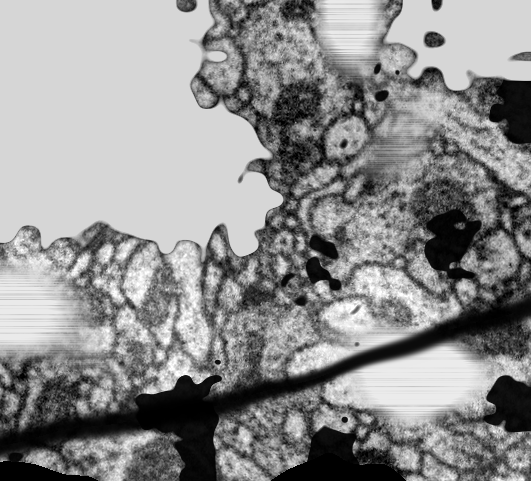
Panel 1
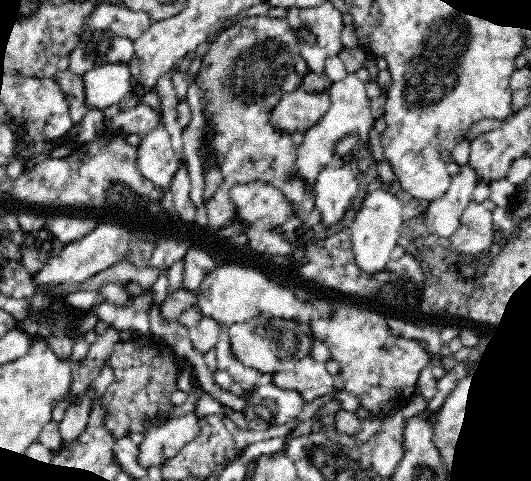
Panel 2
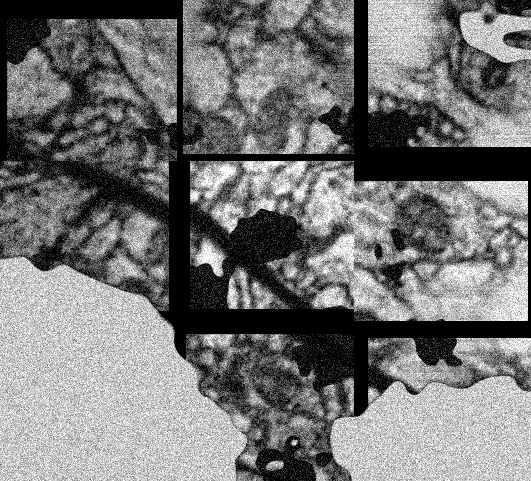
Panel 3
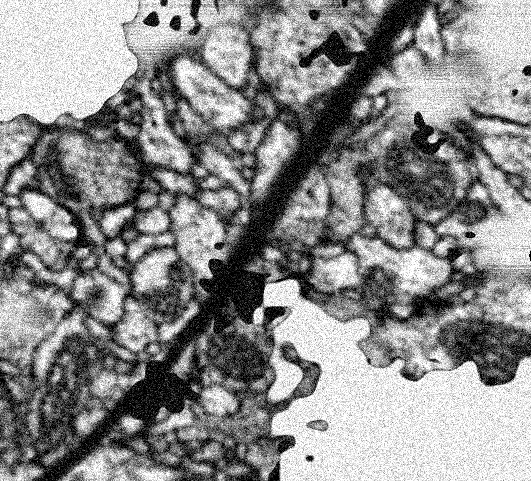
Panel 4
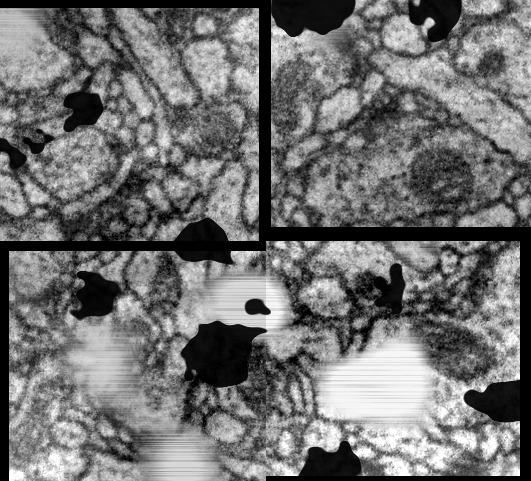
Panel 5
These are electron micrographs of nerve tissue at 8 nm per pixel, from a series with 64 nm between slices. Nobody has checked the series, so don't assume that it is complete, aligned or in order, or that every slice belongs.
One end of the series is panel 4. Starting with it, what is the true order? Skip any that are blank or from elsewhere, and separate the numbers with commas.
4, 2, 1, 5, 3

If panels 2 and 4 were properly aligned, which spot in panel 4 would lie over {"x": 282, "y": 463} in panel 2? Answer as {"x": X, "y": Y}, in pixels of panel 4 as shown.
{"x": 52, "y": 325}

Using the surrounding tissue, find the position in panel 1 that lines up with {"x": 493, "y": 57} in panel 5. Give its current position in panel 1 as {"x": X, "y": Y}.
{"x": 492, "y": 86}

